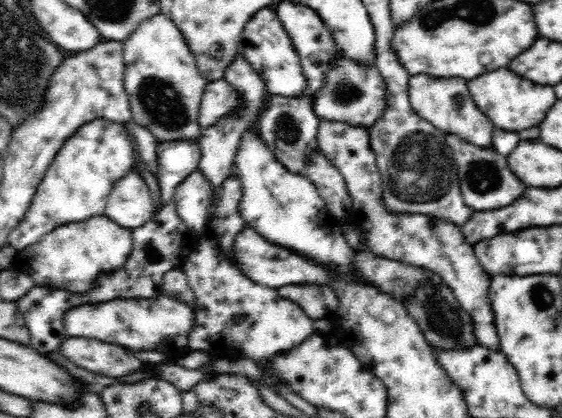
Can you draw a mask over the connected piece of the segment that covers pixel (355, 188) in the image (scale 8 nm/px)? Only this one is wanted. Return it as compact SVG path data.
M320 120L317 137L319 151L333 162L333 166L344 178L346 192L352 200L352 212L348 212L348 216L367 234L369 250L378 256L437 273L453 290L461 307L471 316L477 343L501 352L489 300L490 275L479 264L473 246L467 243L460 227L428 215L387 212L383 206L381 175L376 166L376 156L369 141L367 127Z

